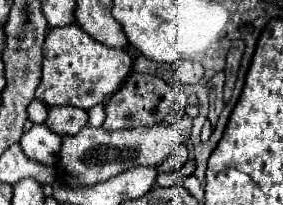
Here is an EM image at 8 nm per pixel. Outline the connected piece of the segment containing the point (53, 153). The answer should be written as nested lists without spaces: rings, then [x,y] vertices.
[[[33,124],[31,130],[23,132],[19,146],[27,158],[53,166],[59,156],[61,136],[55,136],[55,132],[47,132],[45,124]]]

